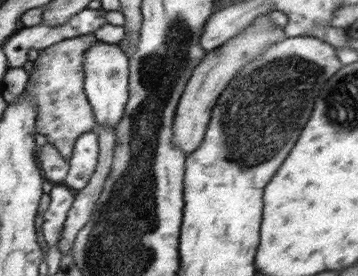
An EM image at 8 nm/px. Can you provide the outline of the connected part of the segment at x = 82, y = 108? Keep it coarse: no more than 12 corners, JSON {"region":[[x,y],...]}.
{"region":[[94,33],[40,49],[28,78],[35,130],[69,161],[95,131],[83,55]]}

